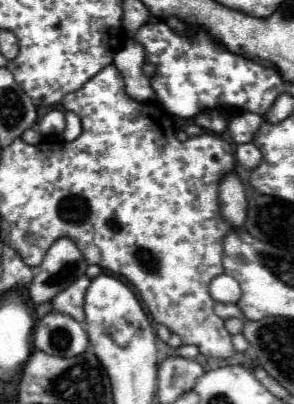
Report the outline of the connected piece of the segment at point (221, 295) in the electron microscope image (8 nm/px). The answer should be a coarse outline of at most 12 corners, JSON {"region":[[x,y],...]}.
{"region":[[220,274],[210,282],[210,296],[224,304],[240,298],[238,282]]}

